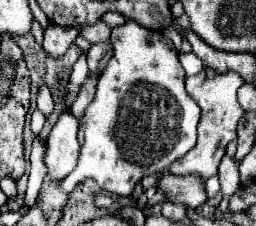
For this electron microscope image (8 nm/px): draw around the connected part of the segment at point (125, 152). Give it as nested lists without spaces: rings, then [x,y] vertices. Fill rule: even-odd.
[[[131,20],[111,30],[115,54],[99,76],[93,102],[85,108],[85,116],[79,120],[85,130],[85,144],[81,146],[77,168],[59,182],[67,194],[83,178],[91,178],[105,192],[129,196],[143,176],[169,170],[171,162],[185,156],[195,146],[201,110],[185,92],[185,72],[173,44],[163,38],[165,36],[159,32],[157,40],[155,34]],[[145,116],[147,124],[143,122]],[[147,138],[155,138],[151,148],[147,148]],[[145,152],[149,152],[147,158],[143,156]]]

